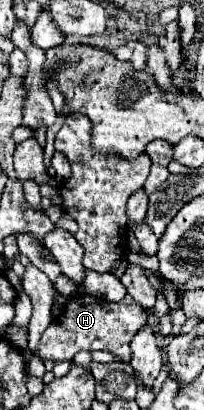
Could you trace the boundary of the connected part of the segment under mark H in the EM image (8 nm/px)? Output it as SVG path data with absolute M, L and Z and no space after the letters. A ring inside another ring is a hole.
M78 293L68 299L66 309L62 315L54 319L54 323L48 325L48 329L42 333L40 345L32 355L38 355L42 359L52 359L56 361L66 361L66 357L76 355L78 351L110 351L112 355L122 362L129 363L132 352L130 341L138 333L140 327L148 323L148 311L142 309L130 295L126 295L120 303L110 303L100 297L92 297L88 293Z

